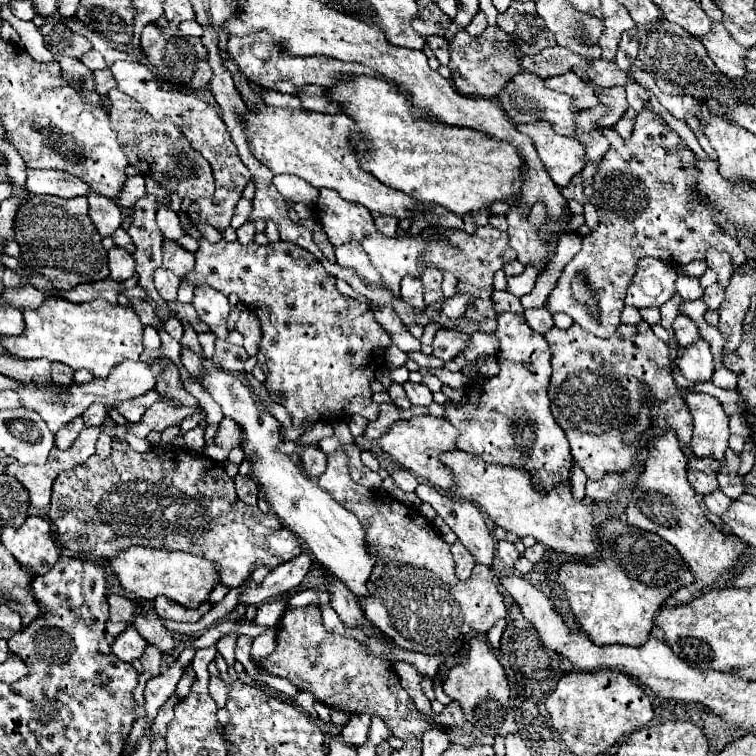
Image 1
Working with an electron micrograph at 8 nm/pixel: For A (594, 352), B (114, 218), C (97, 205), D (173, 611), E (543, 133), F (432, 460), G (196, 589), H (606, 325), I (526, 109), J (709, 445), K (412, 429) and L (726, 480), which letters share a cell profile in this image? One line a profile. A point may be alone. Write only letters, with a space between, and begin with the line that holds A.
A
B C
D
E
F K
G
H
I
J
L

